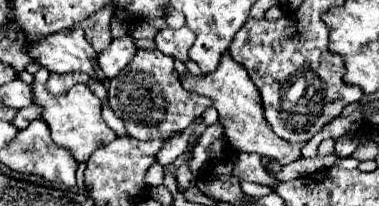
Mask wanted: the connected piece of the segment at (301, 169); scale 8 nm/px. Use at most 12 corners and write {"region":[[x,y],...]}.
{"region":[[337,154],[325,158],[299,158],[283,166],[279,174],[265,172],[277,182],[331,168]]}

